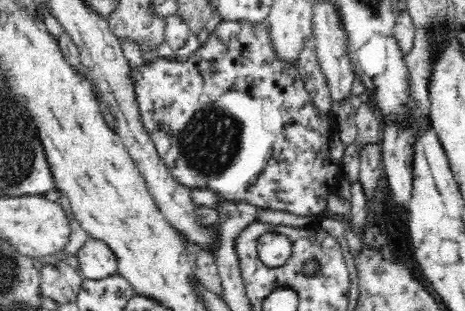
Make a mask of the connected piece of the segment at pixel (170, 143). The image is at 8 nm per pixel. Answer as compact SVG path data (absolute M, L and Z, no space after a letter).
M224 19L214 32L209 34L208 40L198 47L191 59L179 61L176 58L157 56L138 68L135 78L135 95L138 101L142 122L150 138L156 145L160 158L168 165L174 178L185 187L212 189L220 198L231 201L242 201L265 209L288 211L297 215L318 215L326 210L326 198L336 191L342 182L342 156L344 156L344 142L338 137L338 148L334 148L334 119L331 112L320 113L314 105L308 89L306 89L303 74L298 71L296 62L286 61L278 54L270 37L270 25L267 20L258 22L248 19Z

